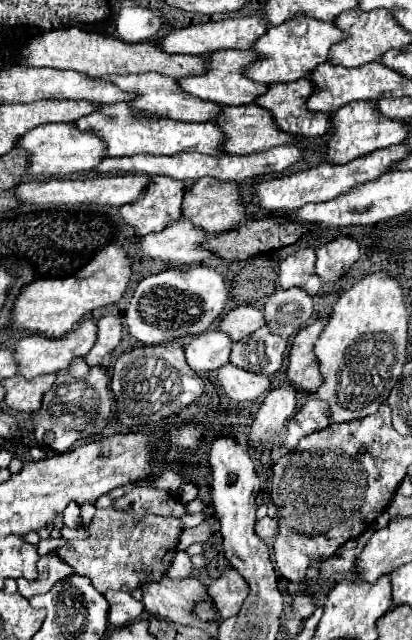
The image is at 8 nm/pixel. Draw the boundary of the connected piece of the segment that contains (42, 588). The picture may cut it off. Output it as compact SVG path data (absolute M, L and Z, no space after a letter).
M50 552L46 556L42 556L38 560L38 578L36 580L26 580L26 578L18 578L18 590L24 598L32 598L36 594L46 594L58 580L70 576L74 570L70 566L66 566L66 562L62 562L58 558L58 554Z

